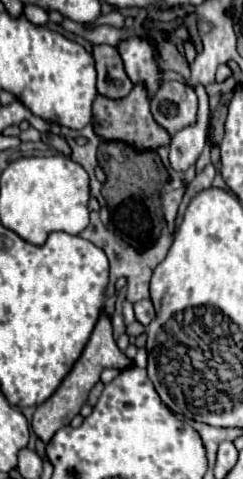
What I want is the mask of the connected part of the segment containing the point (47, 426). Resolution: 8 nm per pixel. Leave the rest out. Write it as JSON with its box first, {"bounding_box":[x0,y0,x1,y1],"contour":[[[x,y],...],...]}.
{"bounding_box":[32,314,134,444],"contour":[[[102,314],[100,320],[98,320],[98,324],[96,324],[96,328],[94,328],[94,332],[92,332],[92,336],[90,336],[90,340],[88,340],[88,344],[86,344],[86,348],[84,348],[84,352],[82,352],[82,356],[80,356],[80,360],[72,368],[72,372],[62,380],[60,388],[44,404],[40,404],[36,408],[34,418],[32,418],[32,430],[36,432],[36,436],[44,444],[48,444],[52,440],[52,436],[56,434],[56,430],[60,430],[62,426],[68,426],[70,420],[80,412],[82,404],[88,398],[90,388],[100,380],[100,372],[104,368],[124,370],[130,364],[134,364],[134,362],[130,358],[126,358],[126,354],[120,352],[120,348],[116,346],[114,338],[112,338],[112,322]]]}

